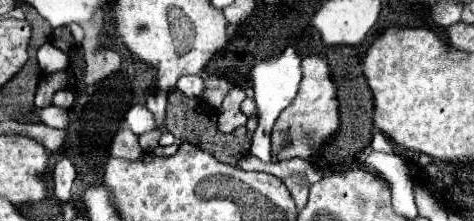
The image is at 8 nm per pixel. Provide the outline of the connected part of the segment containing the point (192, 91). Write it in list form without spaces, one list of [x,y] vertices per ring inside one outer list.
[[[183,76],[177,82],[177,90],[181,90],[185,96],[201,96],[205,90],[205,84],[199,76]]]

